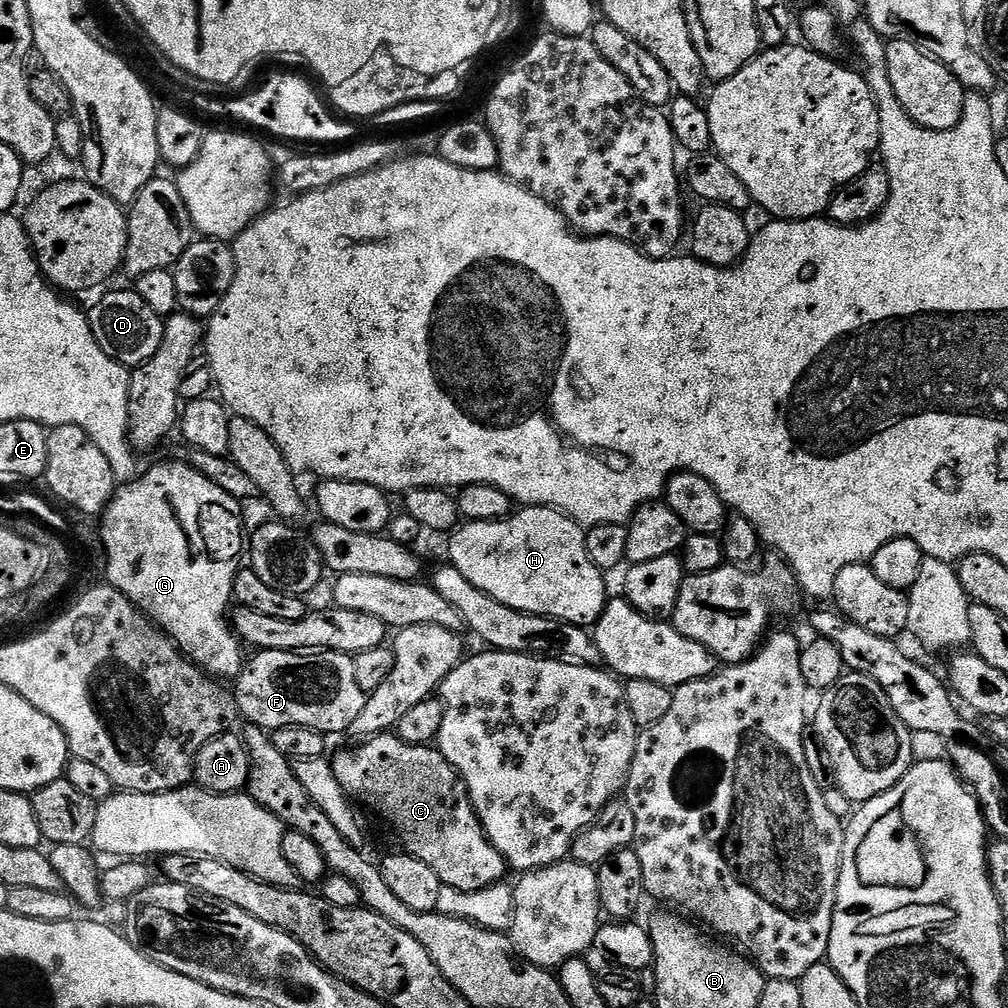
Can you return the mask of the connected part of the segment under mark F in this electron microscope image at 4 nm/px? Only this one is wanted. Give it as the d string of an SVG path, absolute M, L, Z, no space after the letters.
M260 650L247 661L235 677L234 695L241 717L259 728L271 730L282 726L310 726L331 734L347 733L354 718L362 714L366 693L354 679L354 662L347 652L283 652Z

